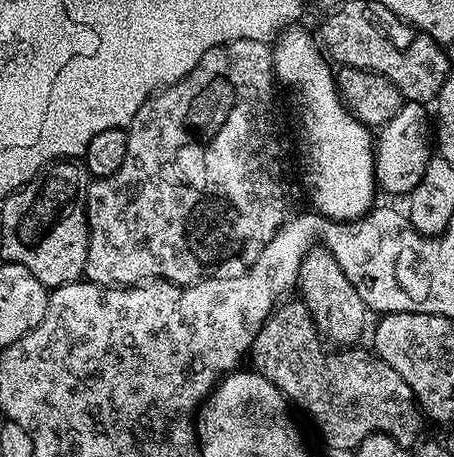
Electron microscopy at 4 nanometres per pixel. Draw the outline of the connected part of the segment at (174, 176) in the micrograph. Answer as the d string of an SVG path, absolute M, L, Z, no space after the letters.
M233 40L208 50L183 80L155 92L144 102L144 106L140 106L140 110L136 110L128 125L128 154L120 170L110 176L91 179L86 190L86 221L90 227L90 241L85 279L91 284L107 286L129 286L155 278L184 285L203 279L208 272L206 267L213 260L230 260L233 256L242 256L243 265L253 264L260 250L264 250L268 241L278 233L280 225L288 219L286 180L282 177L282 144L274 133L274 120L270 117L270 111L274 108L274 88L276 77L272 67L272 50L267 41Z

